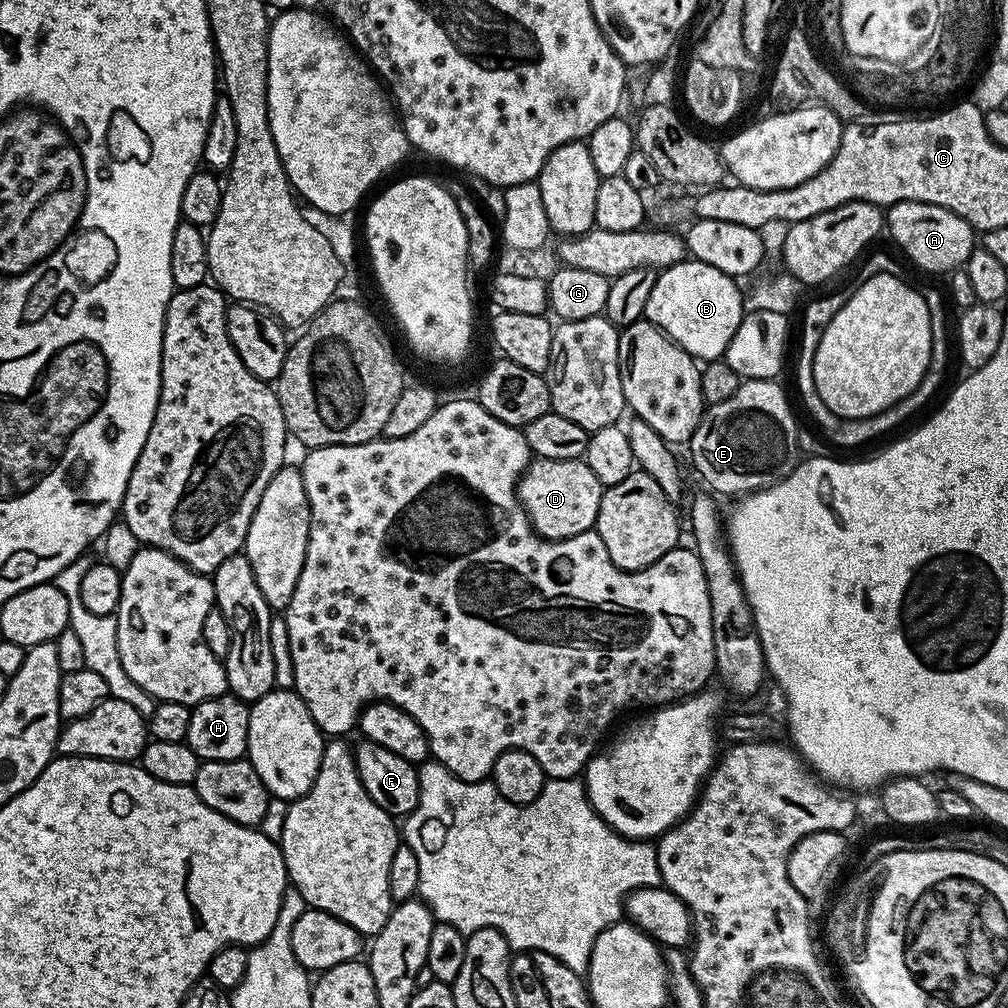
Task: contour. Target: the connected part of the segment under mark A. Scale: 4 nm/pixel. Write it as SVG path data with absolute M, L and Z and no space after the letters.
M903 200L887 209L886 228L892 231L893 242L924 272L951 274L963 269L978 244L977 233L958 214L913 200Z

